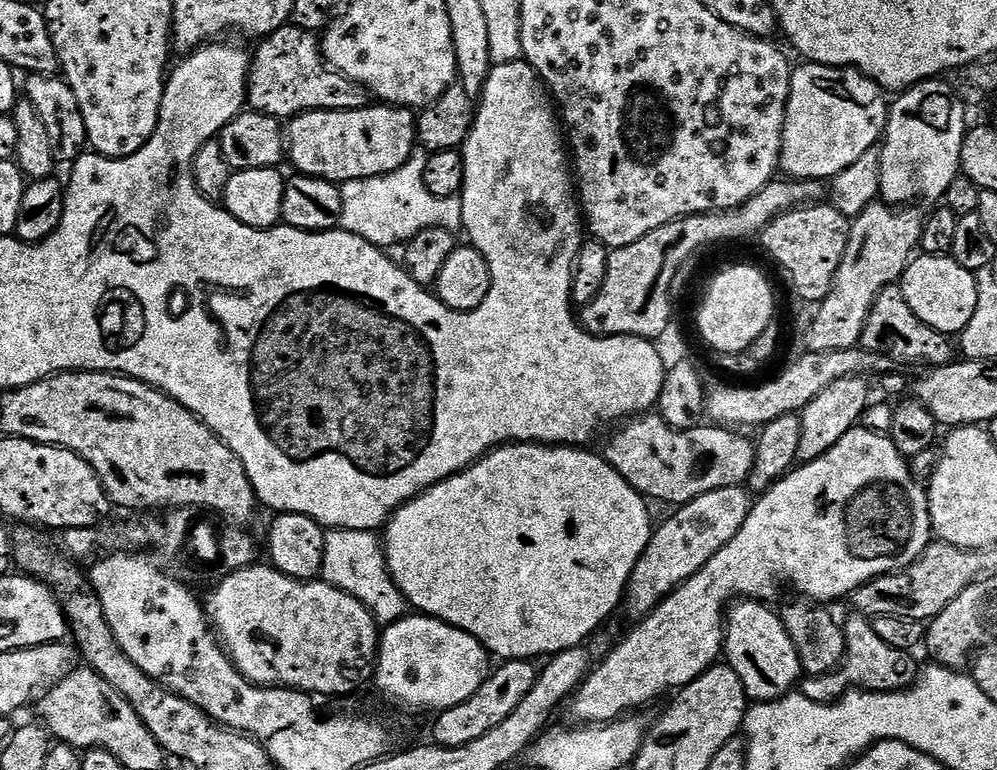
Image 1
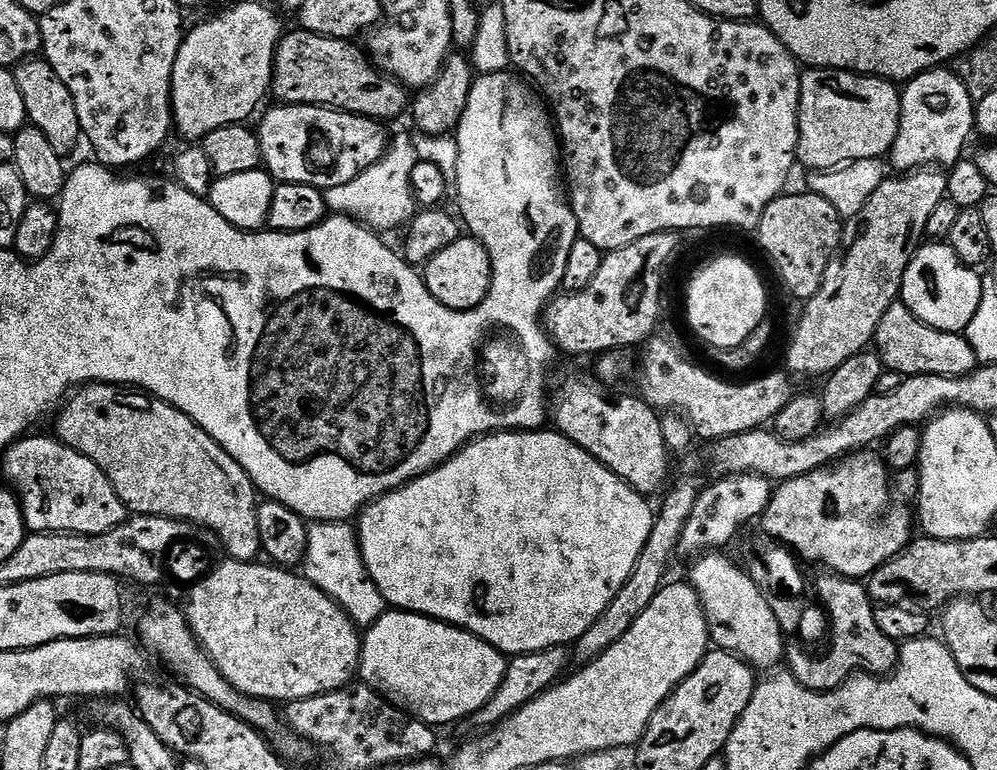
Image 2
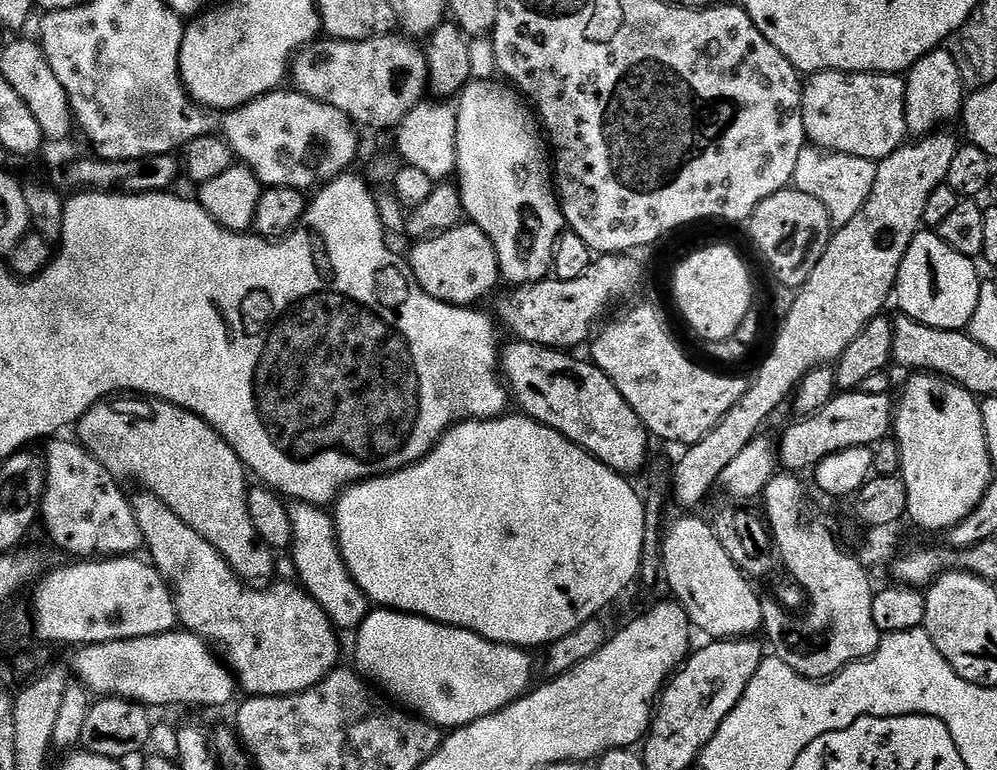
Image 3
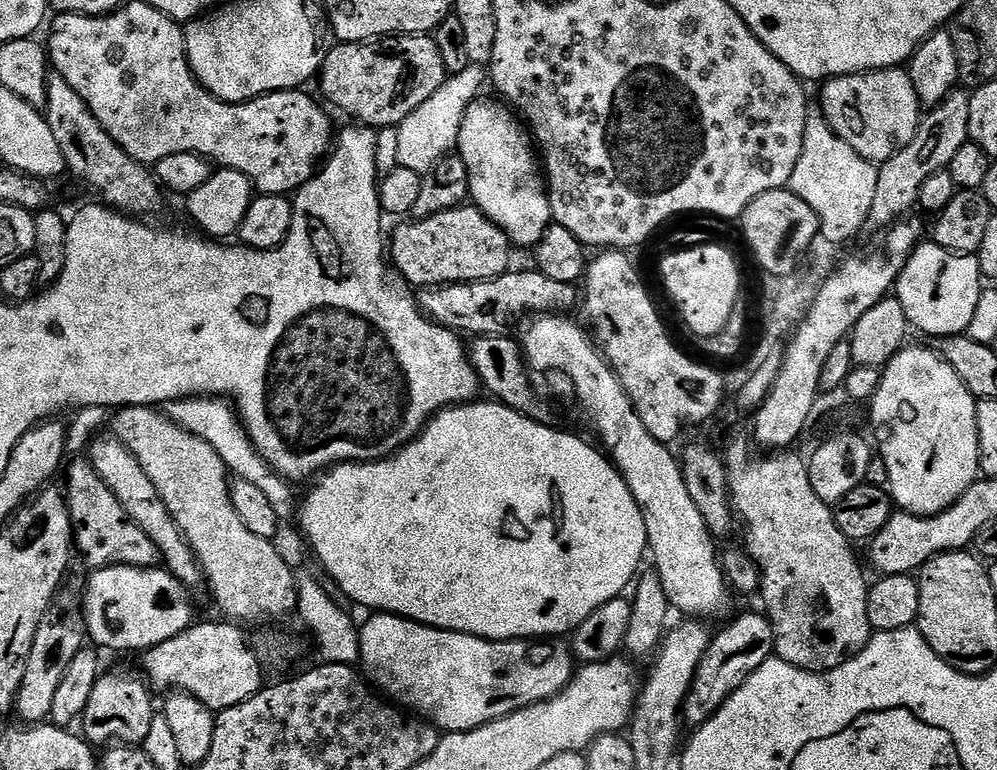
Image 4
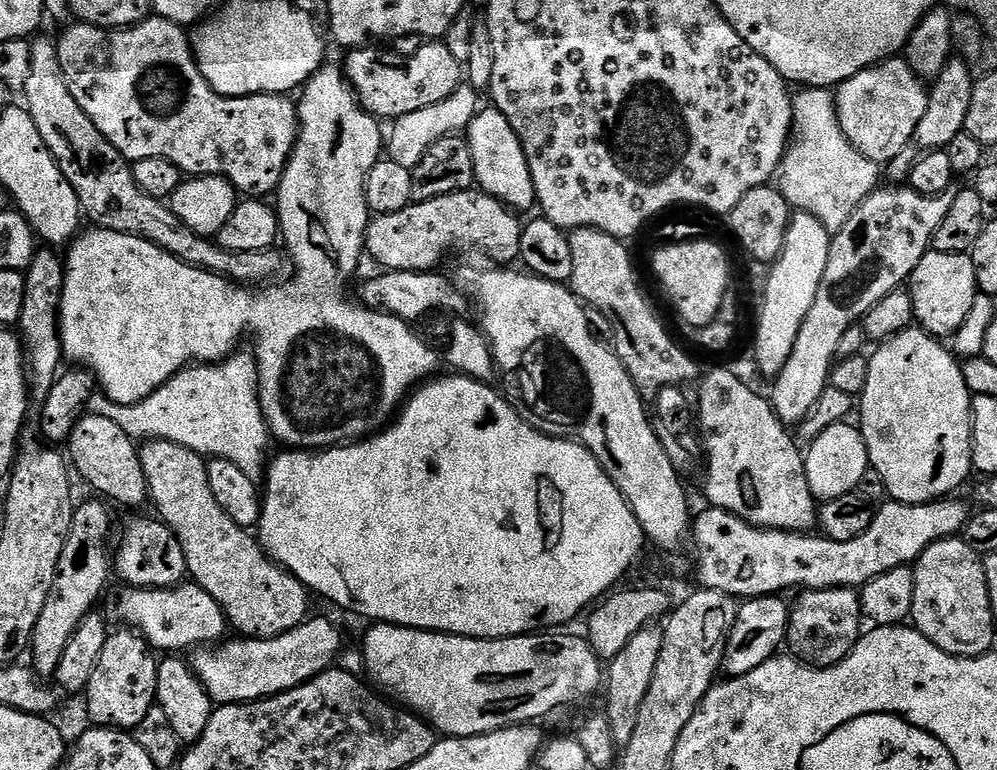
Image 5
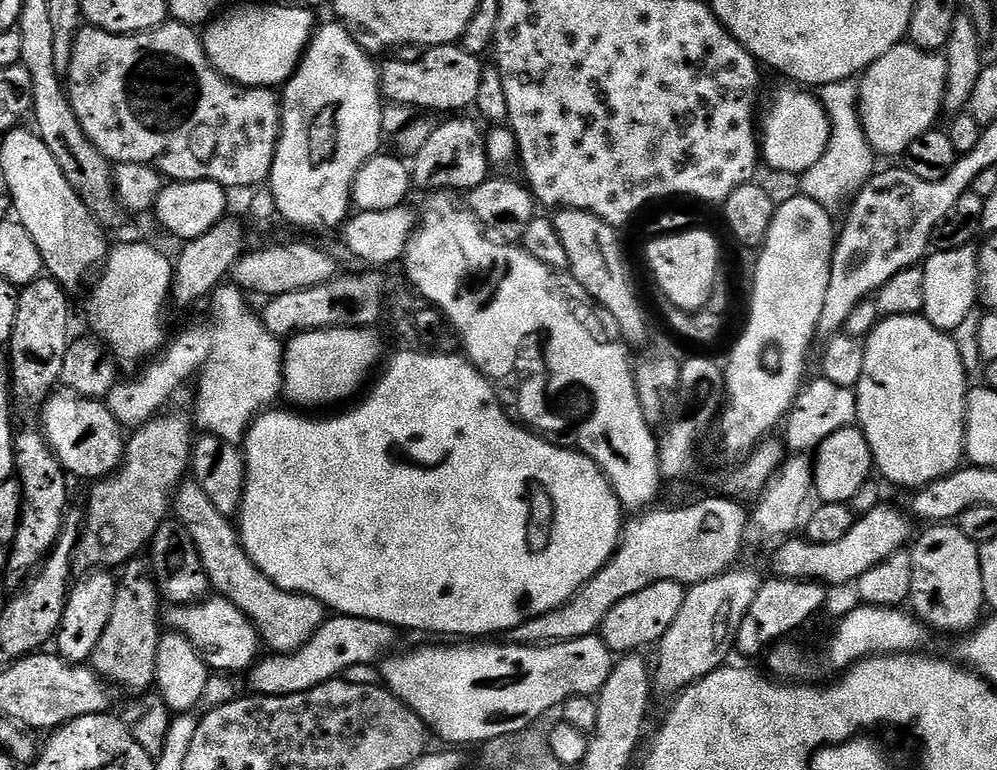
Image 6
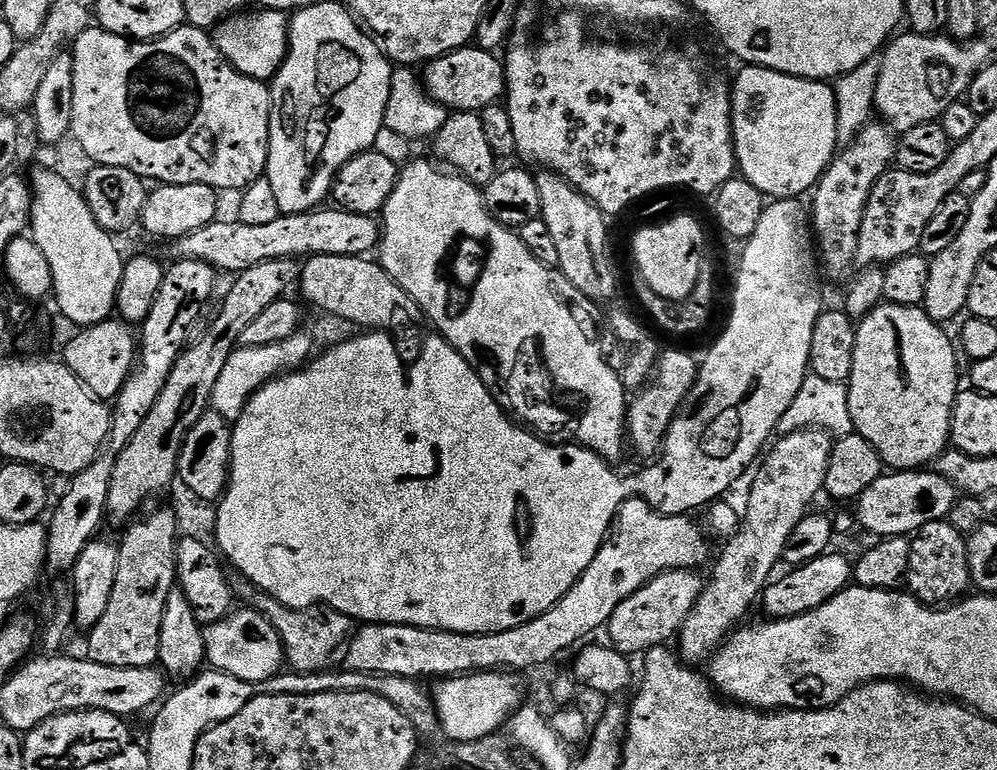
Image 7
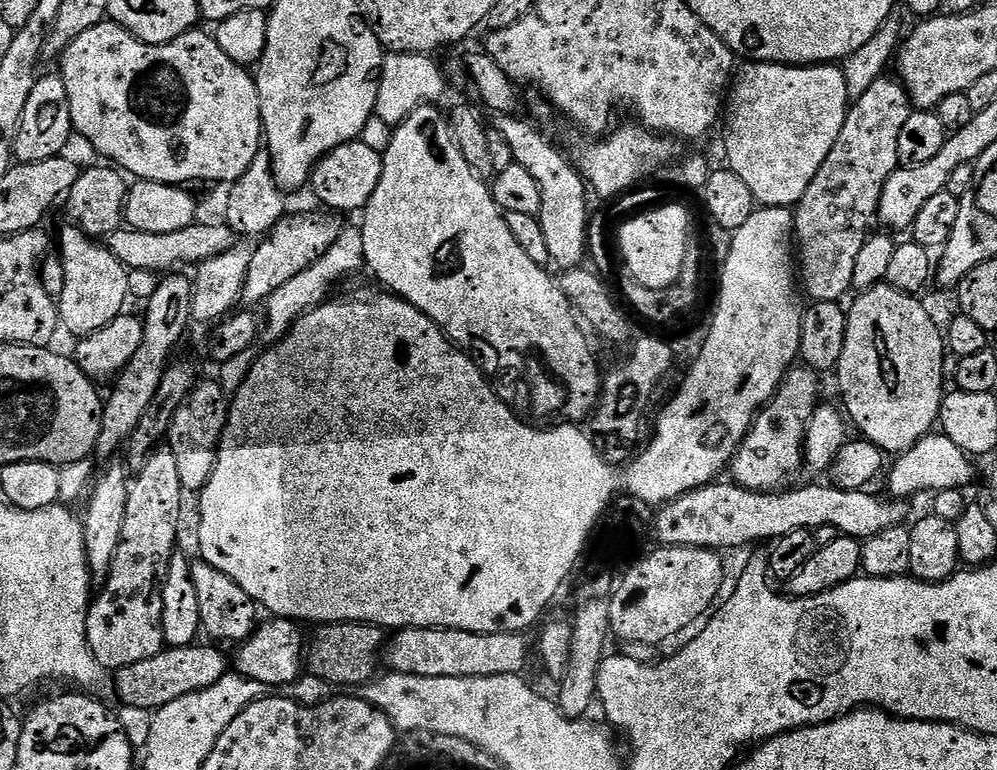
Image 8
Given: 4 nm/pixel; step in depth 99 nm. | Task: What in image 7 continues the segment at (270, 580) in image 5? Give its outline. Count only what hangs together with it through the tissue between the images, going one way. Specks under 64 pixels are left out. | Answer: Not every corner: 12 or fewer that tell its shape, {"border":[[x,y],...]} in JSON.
{"border":[[247,580],[234,592],[272,623],[287,667],[323,672],[354,632],[333,608],[288,608]]}

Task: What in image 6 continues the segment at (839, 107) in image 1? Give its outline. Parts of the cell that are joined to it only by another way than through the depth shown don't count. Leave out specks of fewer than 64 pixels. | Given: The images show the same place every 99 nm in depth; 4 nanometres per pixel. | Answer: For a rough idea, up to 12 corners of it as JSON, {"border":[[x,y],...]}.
{"border":[[901,42],[859,77],[860,122],[900,158],[942,114],[943,55]]}

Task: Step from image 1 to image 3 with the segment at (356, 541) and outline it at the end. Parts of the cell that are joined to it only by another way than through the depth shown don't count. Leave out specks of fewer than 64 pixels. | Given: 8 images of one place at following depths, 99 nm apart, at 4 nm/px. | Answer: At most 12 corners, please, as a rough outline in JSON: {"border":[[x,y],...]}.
{"border":[[293,500],[275,575],[355,633],[369,614],[323,507]]}

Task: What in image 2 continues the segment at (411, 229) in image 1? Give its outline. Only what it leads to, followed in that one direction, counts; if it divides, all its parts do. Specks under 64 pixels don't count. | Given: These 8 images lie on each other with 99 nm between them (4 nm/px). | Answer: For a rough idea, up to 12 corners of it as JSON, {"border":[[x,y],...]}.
{"border":[[412,136],[383,158],[327,189],[329,209],[377,234],[418,211],[410,186]]}

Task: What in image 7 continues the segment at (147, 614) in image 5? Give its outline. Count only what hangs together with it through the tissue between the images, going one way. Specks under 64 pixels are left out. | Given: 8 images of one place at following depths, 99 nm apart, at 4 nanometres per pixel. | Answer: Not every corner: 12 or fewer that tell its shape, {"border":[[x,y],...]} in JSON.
{"border":[[240,607],[204,628],[215,671],[259,686],[285,667],[282,638]]}

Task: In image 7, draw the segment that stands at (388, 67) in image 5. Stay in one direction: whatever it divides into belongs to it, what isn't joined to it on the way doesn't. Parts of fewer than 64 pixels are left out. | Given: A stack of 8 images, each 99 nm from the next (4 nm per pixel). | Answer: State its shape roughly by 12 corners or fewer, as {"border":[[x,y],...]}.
{"border":[[475,46],[429,60],[424,89],[452,112],[505,95],[504,66]]}

